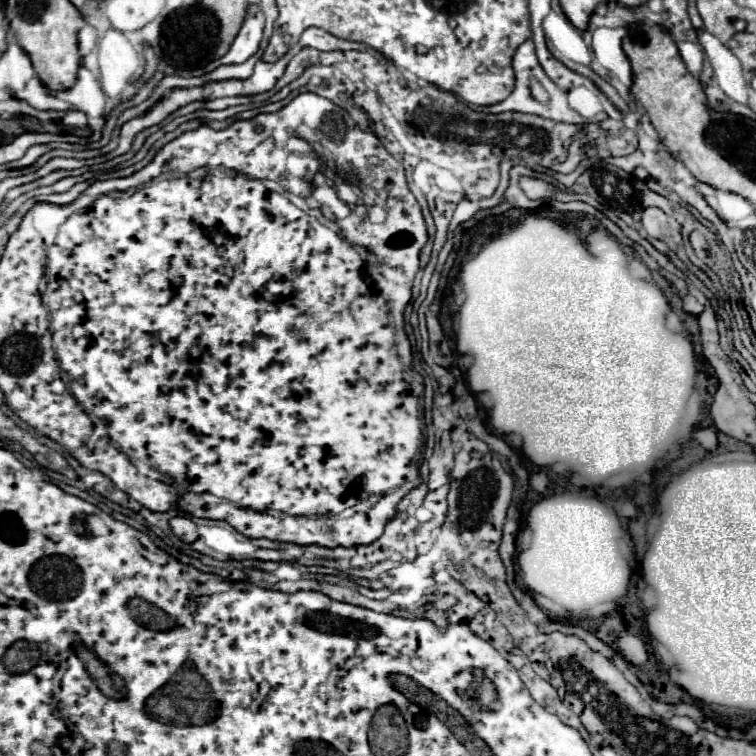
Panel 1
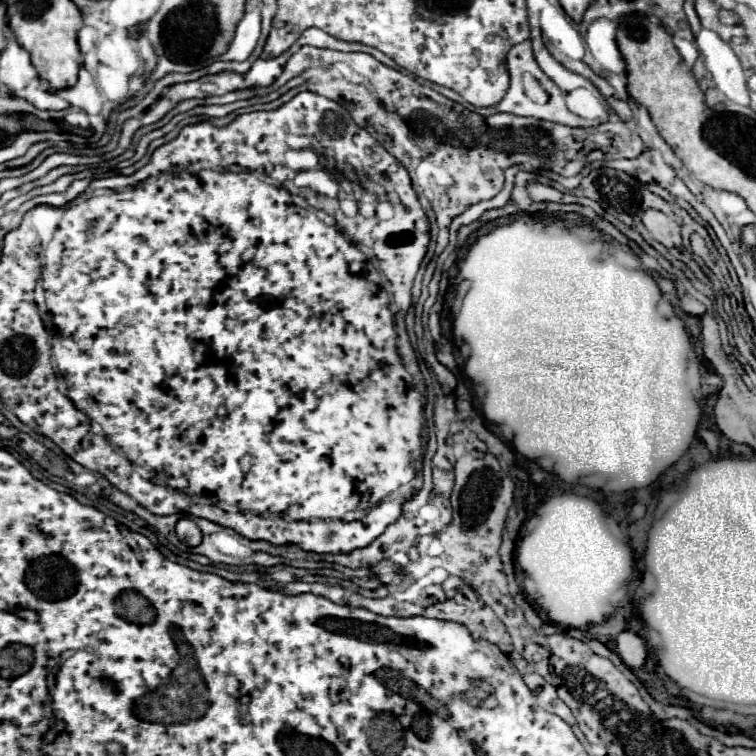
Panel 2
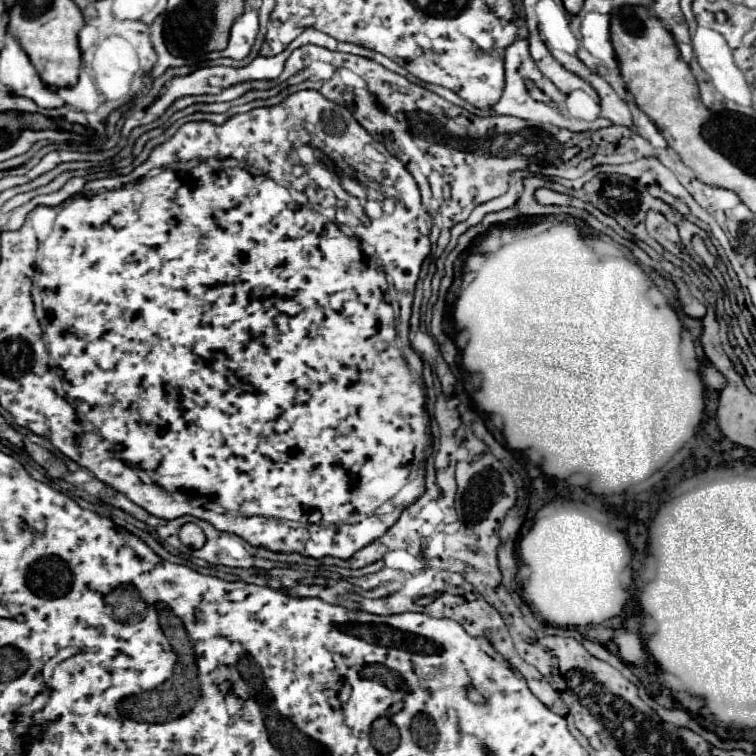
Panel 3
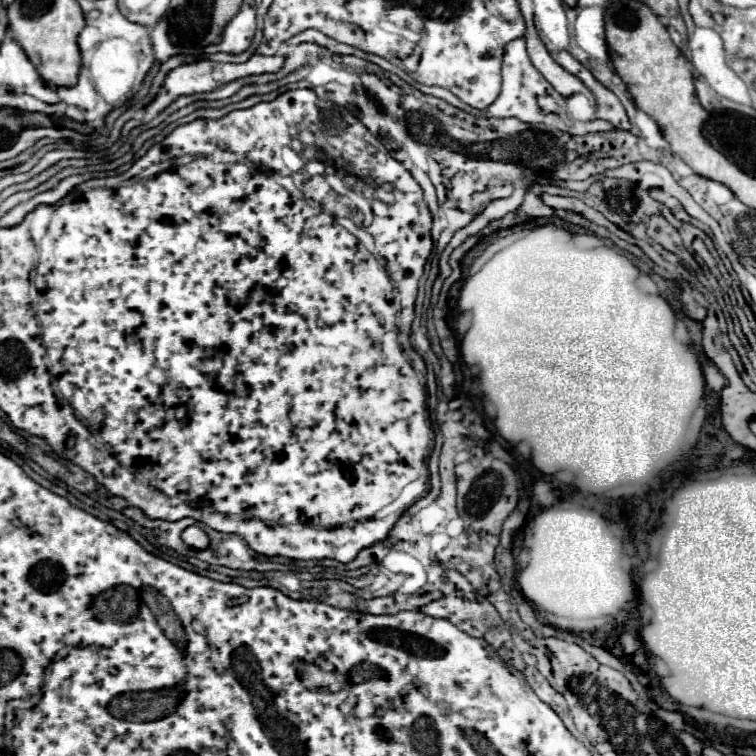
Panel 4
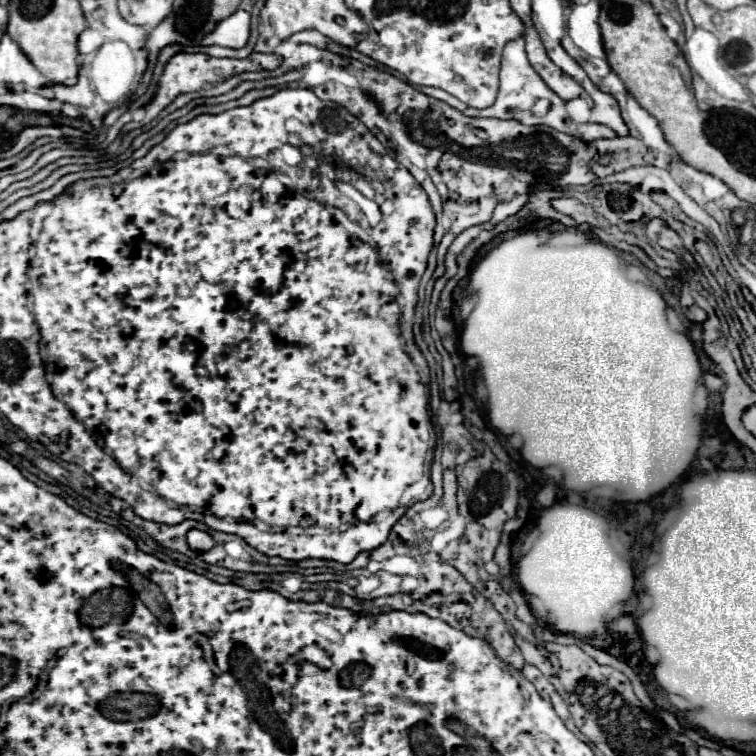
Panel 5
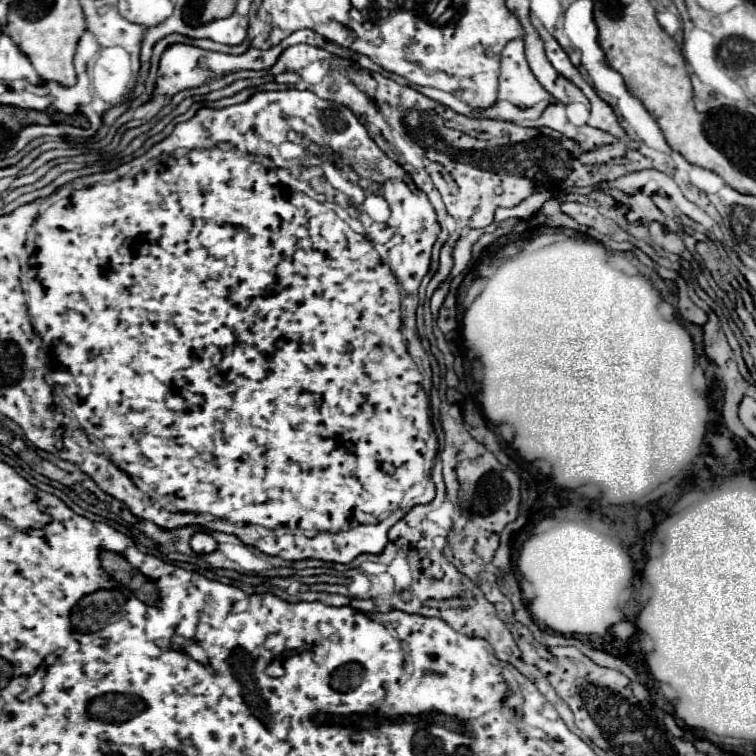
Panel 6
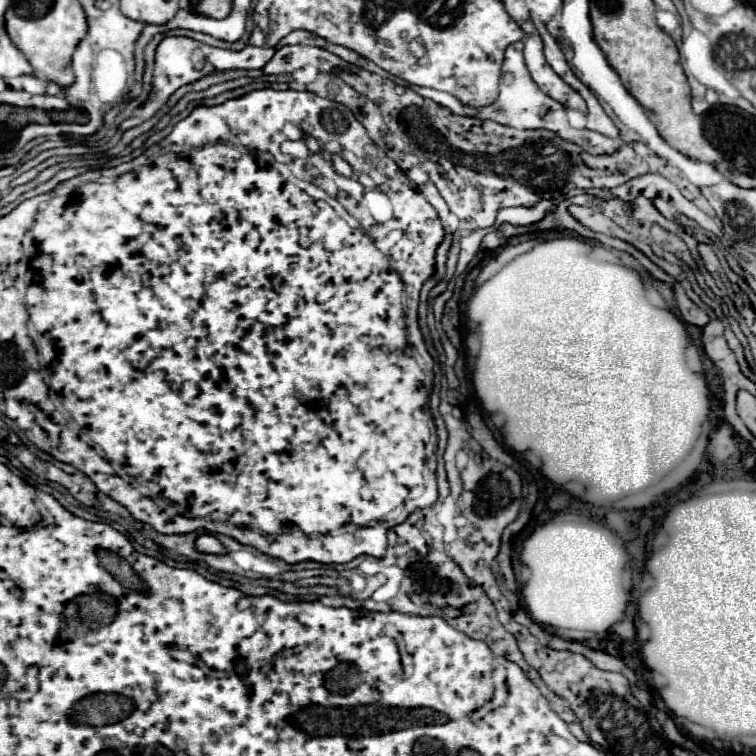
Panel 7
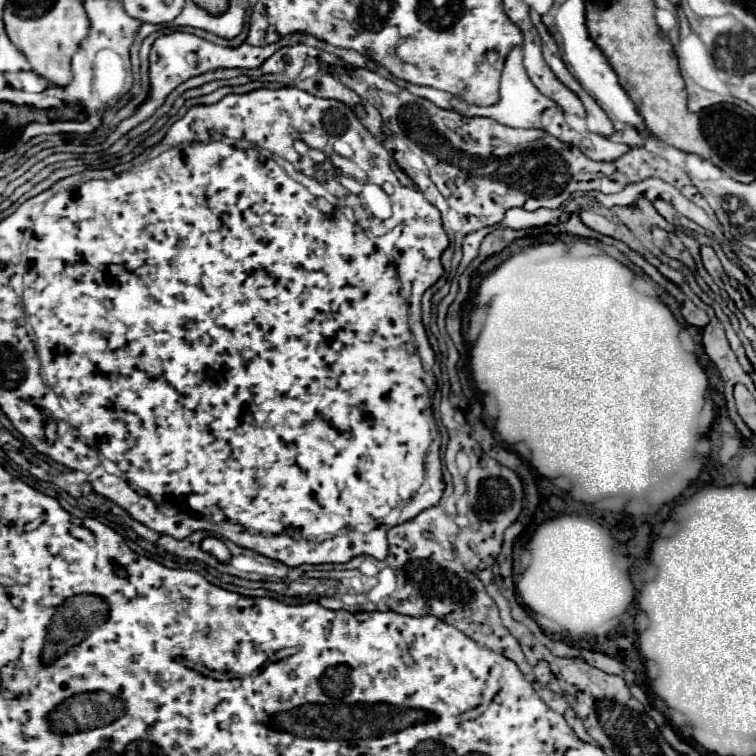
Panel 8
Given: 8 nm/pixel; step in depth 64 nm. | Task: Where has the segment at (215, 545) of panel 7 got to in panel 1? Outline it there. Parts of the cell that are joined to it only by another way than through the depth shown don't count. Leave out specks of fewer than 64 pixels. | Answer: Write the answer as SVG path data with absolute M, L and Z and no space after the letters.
M174 516L170 520L170 528L182 542L194 542L198 538L196 524L190 518L186 518L186 516Z

